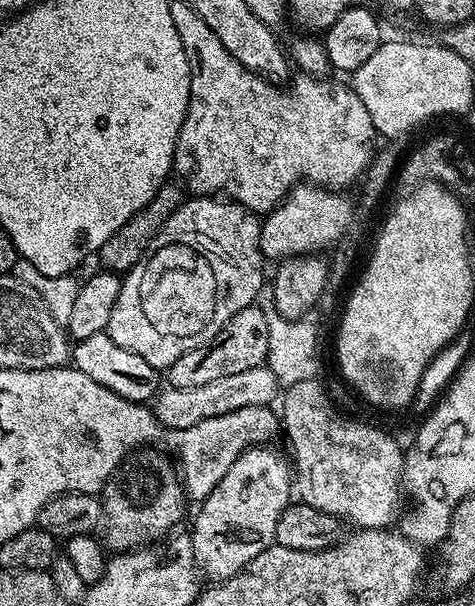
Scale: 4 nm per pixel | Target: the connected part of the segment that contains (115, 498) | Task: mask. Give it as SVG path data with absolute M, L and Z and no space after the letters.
M135 452L124 458L101 491L101 541L108 551L126 552L158 543L183 518L185 495L176 467L159 454L147 453L151 452Z

